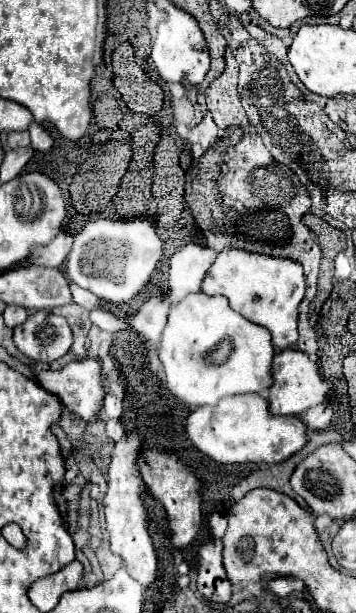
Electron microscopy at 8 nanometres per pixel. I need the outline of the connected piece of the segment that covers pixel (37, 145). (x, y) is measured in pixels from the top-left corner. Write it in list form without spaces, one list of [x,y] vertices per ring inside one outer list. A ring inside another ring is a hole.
[[[35,120],[31,122],[29,134],[31,134],[31,146],[33,146],[35,150],[47,152],[47,150],[53,148],[53,138],[51,138],[51,134],[49,134],[39,122],[35,122]]]

